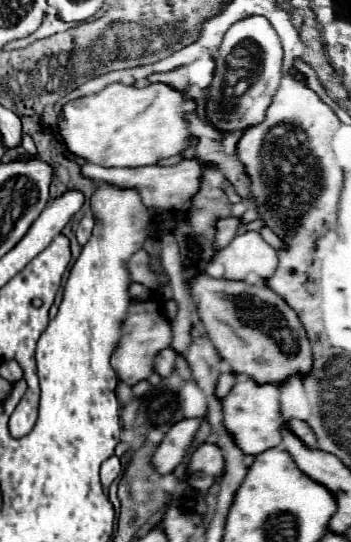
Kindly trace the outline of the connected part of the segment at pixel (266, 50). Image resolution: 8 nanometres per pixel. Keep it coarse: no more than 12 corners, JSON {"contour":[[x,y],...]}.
{"contour":[[265,16],[219,48],[209,120],[221,132],[265,118],[283,46]]}

